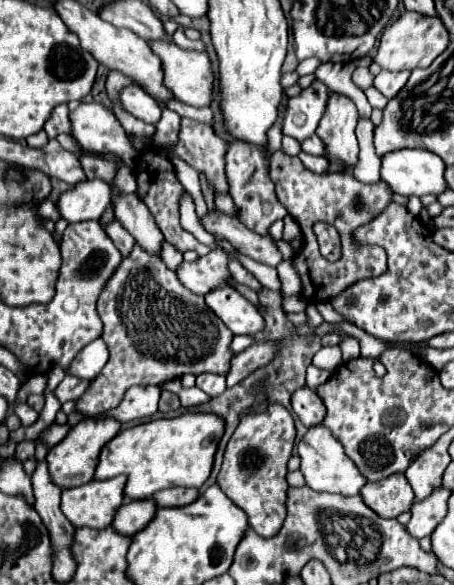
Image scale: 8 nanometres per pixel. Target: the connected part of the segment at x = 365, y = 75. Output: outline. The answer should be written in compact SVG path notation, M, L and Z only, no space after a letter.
M357 67L355 73L353 73L353 81L361 87L361 89L367 89L373 85L373 73L369 71L369 67Z

